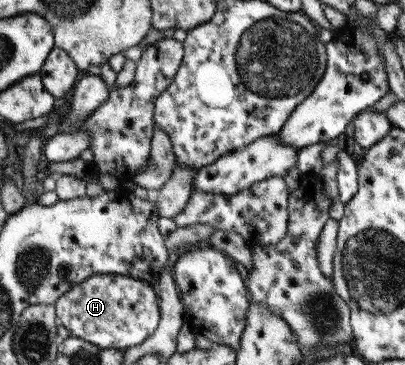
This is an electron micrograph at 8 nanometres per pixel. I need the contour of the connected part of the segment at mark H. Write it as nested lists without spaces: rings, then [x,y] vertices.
[[[90,275],[54,303],[55,316],[74,336],[99,349],[126,349],[142,343],[159,320],[159,300],[150,283],[124,275]]]

